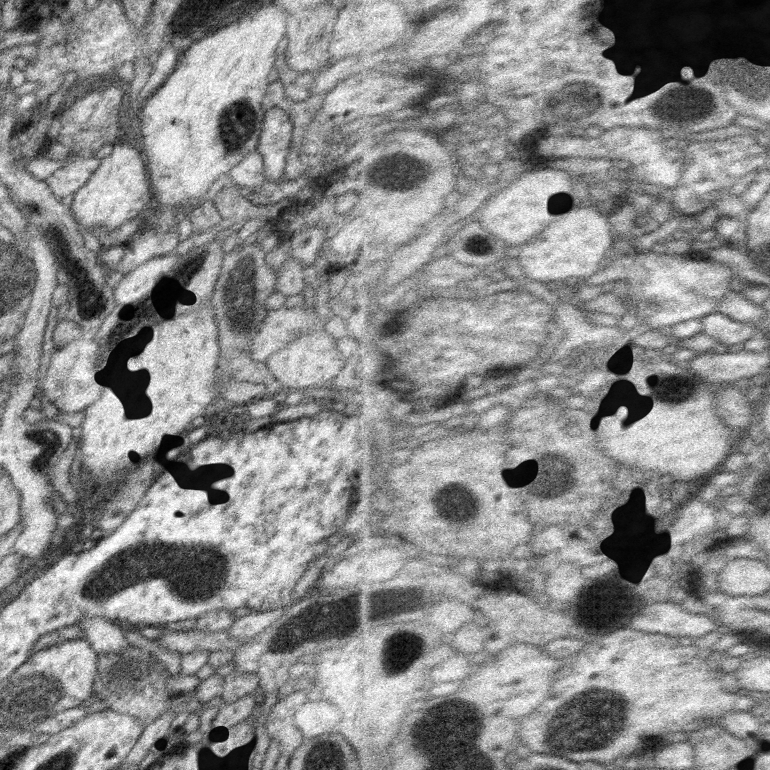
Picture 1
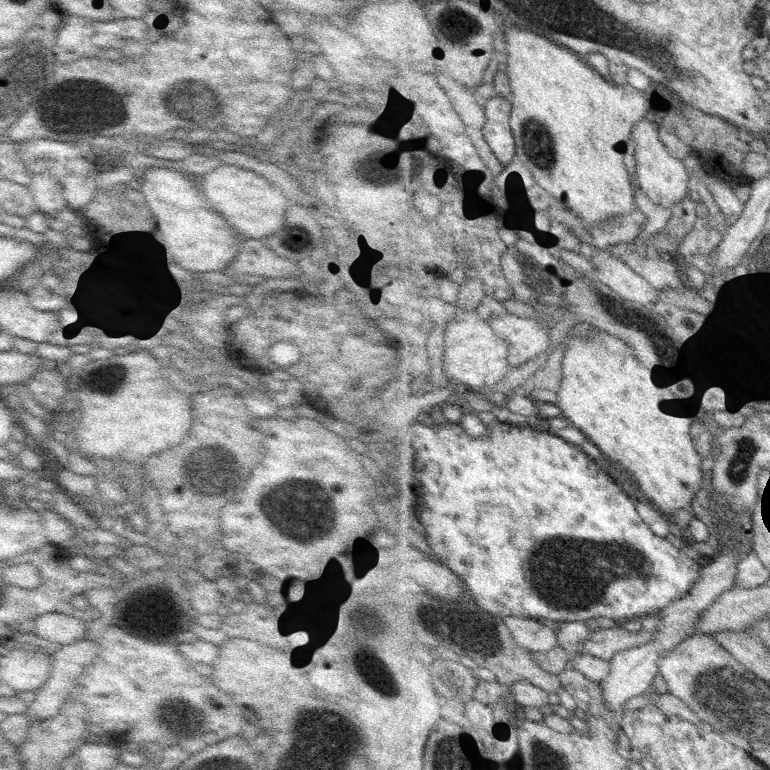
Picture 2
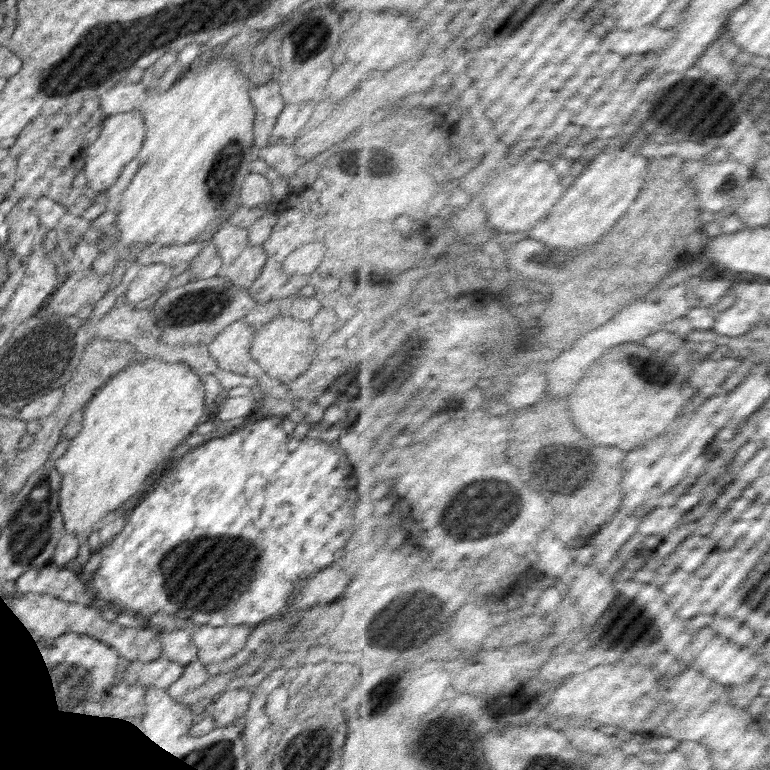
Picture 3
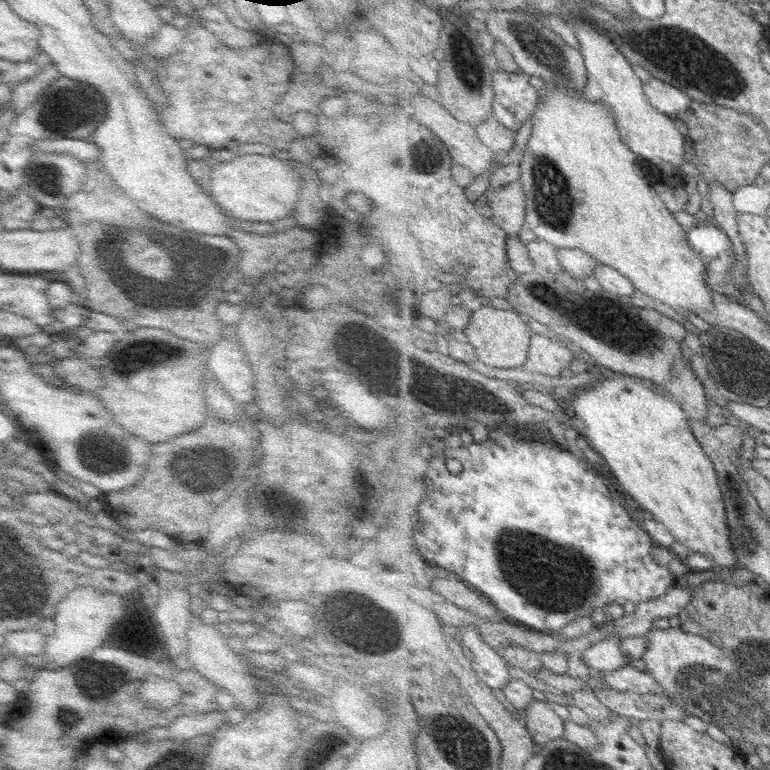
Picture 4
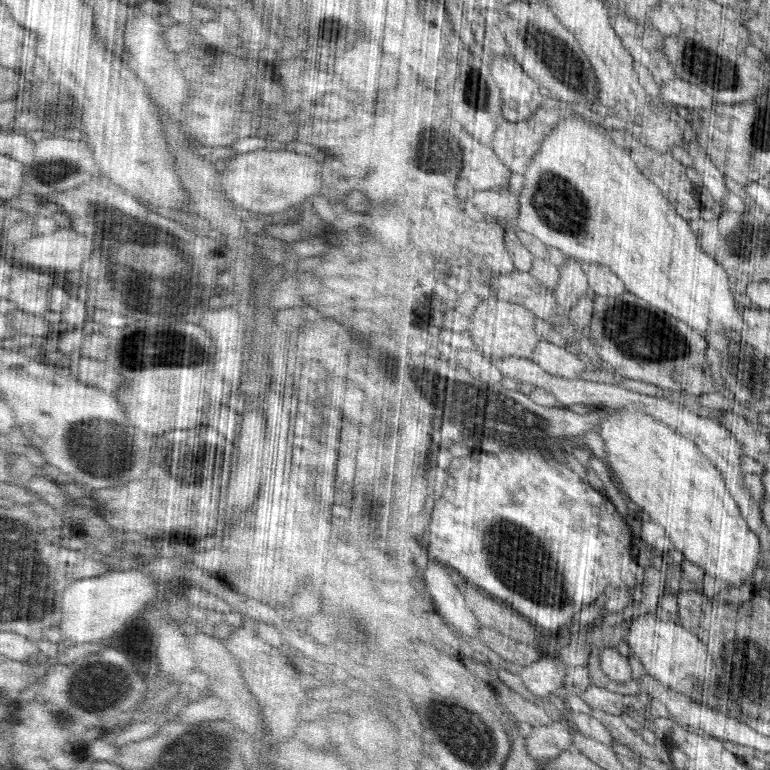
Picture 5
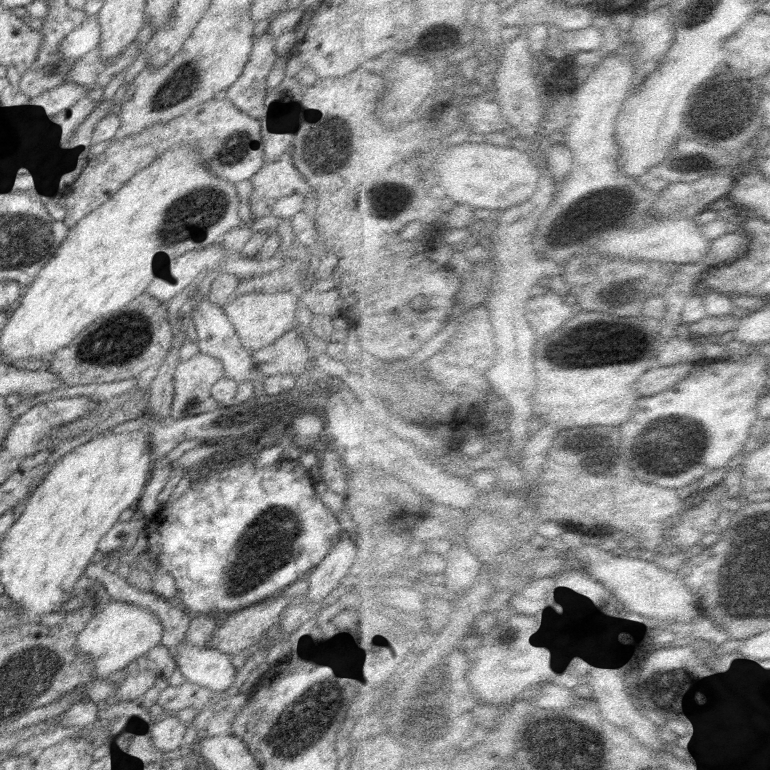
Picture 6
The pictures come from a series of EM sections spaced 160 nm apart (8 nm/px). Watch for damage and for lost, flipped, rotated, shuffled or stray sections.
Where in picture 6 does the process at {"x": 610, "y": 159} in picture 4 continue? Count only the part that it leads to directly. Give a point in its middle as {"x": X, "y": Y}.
{"x": 172, "y": 207}

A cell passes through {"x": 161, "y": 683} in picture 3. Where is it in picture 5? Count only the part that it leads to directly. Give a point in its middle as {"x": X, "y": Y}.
{"x": 690, "y": 714}

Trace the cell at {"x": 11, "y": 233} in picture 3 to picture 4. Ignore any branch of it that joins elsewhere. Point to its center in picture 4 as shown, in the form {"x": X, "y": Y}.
{"x": 762, "y": 248}

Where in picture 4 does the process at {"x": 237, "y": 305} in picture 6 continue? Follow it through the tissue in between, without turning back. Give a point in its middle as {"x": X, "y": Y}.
{"x": 502, "y": 339}

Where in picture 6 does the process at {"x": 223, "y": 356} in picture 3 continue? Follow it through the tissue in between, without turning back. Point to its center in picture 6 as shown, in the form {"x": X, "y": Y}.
{"x": 192, "y": 378}

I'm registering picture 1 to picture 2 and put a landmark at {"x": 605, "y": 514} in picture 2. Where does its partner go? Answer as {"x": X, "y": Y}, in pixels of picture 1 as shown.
{"x": 164, "y": 514}

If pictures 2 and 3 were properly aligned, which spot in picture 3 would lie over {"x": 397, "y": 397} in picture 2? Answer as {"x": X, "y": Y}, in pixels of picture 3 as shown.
{"x": 372, "y": 397}

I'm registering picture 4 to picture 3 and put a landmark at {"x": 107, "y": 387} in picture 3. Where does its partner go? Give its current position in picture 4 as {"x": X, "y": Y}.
{"x": 662, "y": 387}

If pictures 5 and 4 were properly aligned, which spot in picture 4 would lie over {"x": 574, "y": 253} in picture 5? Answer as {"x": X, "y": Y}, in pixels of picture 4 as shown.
{"x": 574, "y": 253}

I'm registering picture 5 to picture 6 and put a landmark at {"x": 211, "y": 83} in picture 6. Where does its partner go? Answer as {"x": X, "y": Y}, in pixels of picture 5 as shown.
{"x": 558, "y": 83}

